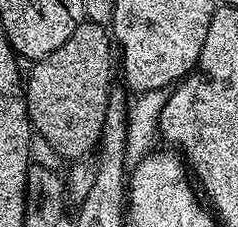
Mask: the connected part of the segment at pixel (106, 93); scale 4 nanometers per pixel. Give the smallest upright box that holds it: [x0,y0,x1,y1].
[26,19,113,161]

